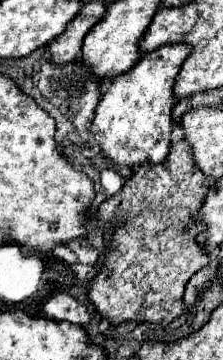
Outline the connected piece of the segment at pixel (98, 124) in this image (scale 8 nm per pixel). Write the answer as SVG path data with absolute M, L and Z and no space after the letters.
M166 44L154 52L142 56L132 70L114 78L108 92L100 98L90 132L100 146L102 158L112 164L138 168L144 162L160 164L168 156L170 132L172 132L172 108L174 78L180 72L182 62L190 54L188 44Z

